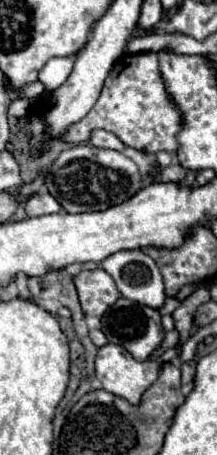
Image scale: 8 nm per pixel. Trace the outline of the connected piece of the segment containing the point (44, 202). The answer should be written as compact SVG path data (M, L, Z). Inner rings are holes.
M36 193L26 203L28 217L40 217L40 215L58 213L58 211L62 211L62 205L50 193Z

